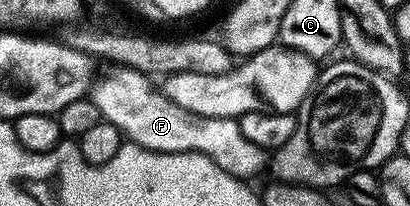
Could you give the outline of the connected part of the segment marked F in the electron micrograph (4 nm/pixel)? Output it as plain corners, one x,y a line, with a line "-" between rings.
117,66
108,77
100,82
99,80
91,90
90,98
96,103
105,121
110,121
127,137
129,142
140,145
145,149
155,153
203,153
212,163
216,163
224,171
228,171
232,176
239,179
251,179
262,168
267,168
267,150
256,147
252,139
244,136
244,131
240,131
237,120
232,117
205,117
199,113
193,113
172,103
165,92
156,91
151,83
149,76
145,73
134,70
131,67

